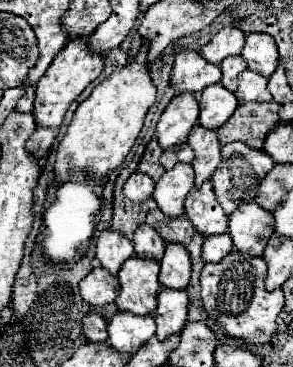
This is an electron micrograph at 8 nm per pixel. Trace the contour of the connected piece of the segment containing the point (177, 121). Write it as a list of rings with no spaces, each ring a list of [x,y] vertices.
[[[181,93],[171,99],[157,123],[157,141],[163,149],[179,149],[191,127],[197,123],[199,105],[193,93]]]

